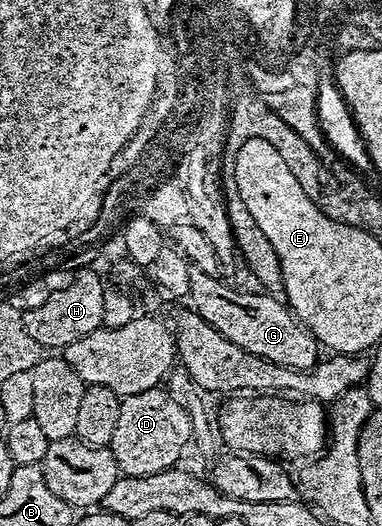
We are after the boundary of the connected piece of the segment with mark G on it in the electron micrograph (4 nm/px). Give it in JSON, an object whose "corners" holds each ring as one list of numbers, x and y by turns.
{"corners":[[191,265,189,274,191,281,189,282,188,300,189,303,192,302,193,311,200,314,220,334,224,334,224,338,228,338,230,342,235,343,242,350,255,354,256,357,265,358,270,362,275,362,276,365,288,366,289,369,308,370,314,368,318,363,320,359,318,341,298,322,293,311,281,299,276,300,268,292,255,292,256,294,238,292,224,284,221,277,208,275,194,265]]}

